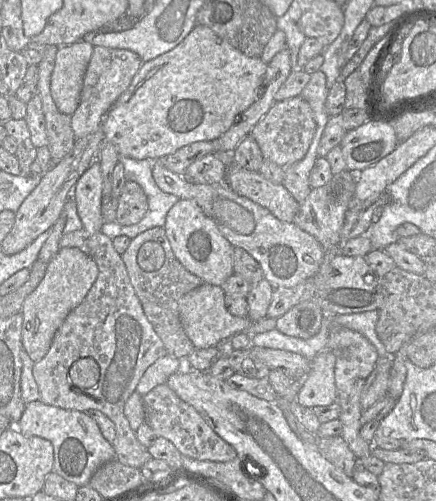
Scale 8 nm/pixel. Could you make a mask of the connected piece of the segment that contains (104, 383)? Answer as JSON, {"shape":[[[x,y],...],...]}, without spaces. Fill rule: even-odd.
{"shape":[[[82,228],[63,233],[59,245],[60,248],[76,247],[93,258],[98,266],[98,276],[84,300],[67,315],[57,330],[48,353],[34,363],[33,376],[40,392],[39,400],[64,409],[97,409],[104,413],[115,424],[116,437],[112,444],[116,459],[141,469],[153,456],[137,439],[125,416],[124,406],[145,371],[168,354],[167,349],[144,313],[112,238]],[[85,357],[93,358],[100,367],[99,381],[89,391],[72,386],[68,376],[71,365]]]}

